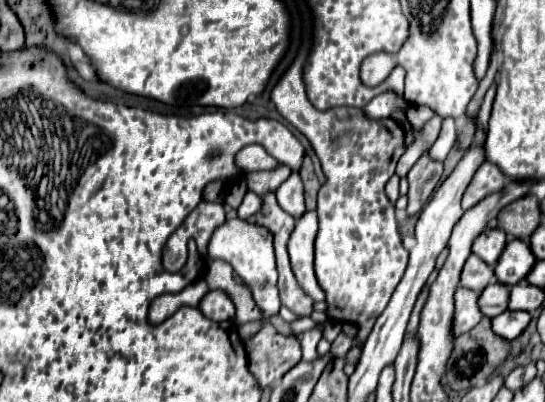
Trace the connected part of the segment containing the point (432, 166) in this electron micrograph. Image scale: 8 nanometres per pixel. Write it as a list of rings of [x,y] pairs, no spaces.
[[[426,150],[408,172],[410,182],[408,208],[406,208],[408,216],[414,216],[424,208],[424,204],[432,196],[432,190],[436,190],[436,186],[440,184],[440,178],[442,178],[442,162],[432,160]]]

